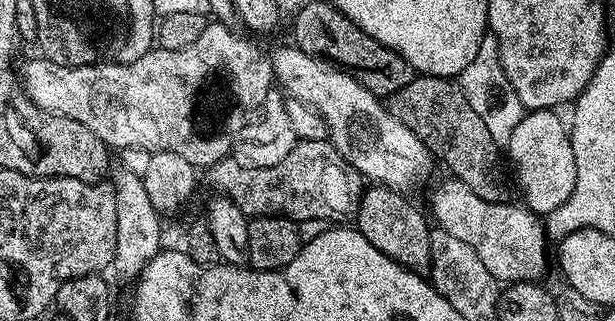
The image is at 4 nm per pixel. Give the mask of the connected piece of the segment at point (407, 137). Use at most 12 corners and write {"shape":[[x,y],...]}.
{"shape":[[292,44],[279,87],[363,179],[407,193],[429,147],[376,94]]}

